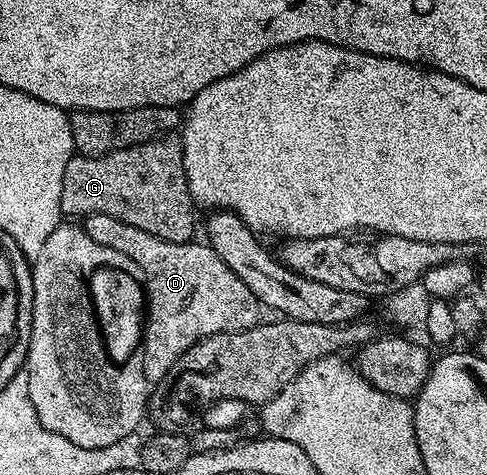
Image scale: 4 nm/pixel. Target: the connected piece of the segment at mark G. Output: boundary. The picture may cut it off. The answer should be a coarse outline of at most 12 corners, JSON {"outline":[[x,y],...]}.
{"outline":[[182,140],[71,157],[61,211],[196,236]]}

